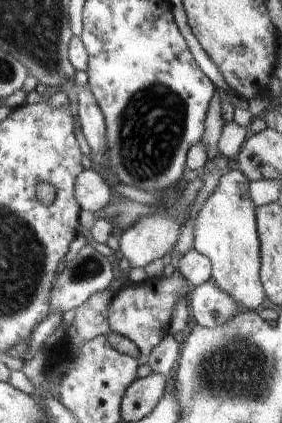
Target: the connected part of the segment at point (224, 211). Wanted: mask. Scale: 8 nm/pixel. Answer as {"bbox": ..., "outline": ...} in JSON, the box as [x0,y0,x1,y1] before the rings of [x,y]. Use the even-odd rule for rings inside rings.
{"bbox":[193,165,263,310],"outline":[[[234,165],[221,174],[217,189],[205,199],[193,225],[193,249],[211,261],[215,285],[231,295],[241,310],[257,309],[263,299],[259,279],[259,239],[257,239],[256,207],[249,199],[249,178]]]}

